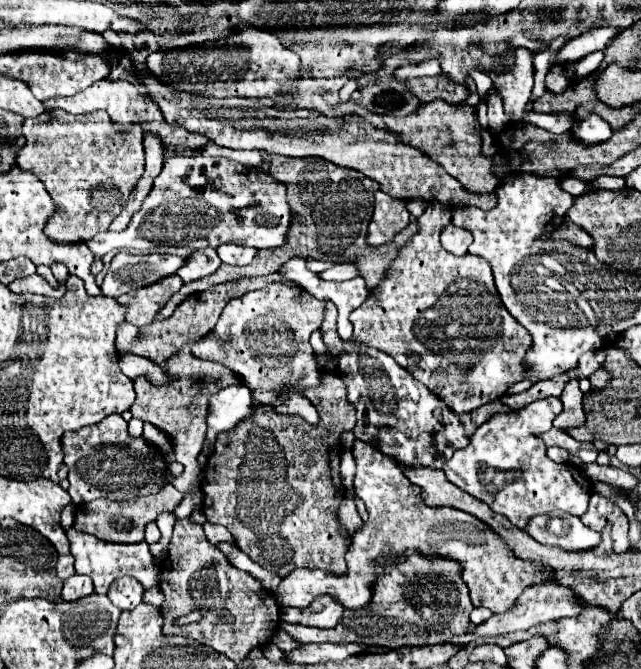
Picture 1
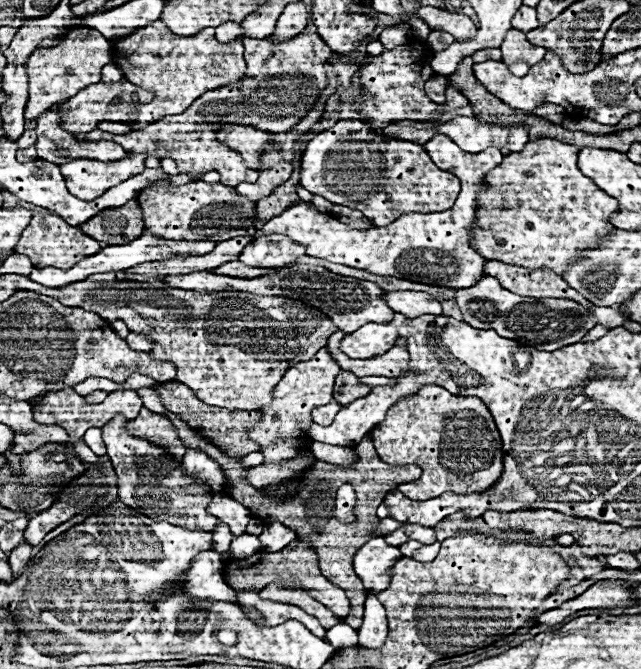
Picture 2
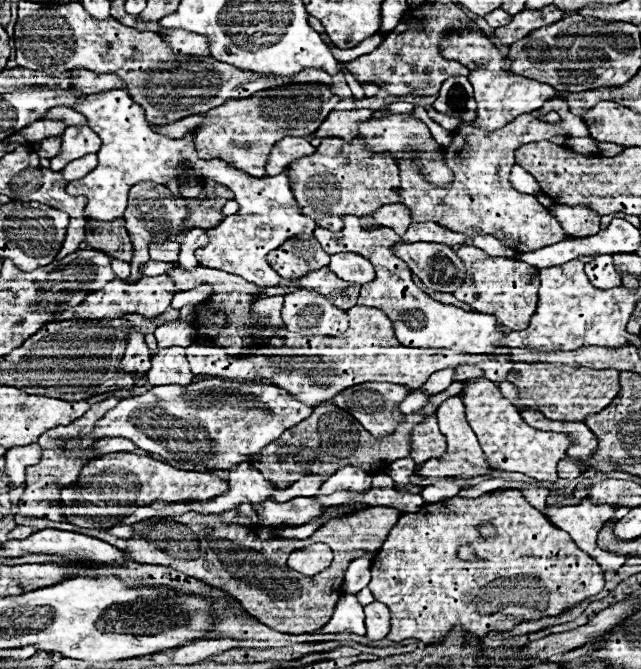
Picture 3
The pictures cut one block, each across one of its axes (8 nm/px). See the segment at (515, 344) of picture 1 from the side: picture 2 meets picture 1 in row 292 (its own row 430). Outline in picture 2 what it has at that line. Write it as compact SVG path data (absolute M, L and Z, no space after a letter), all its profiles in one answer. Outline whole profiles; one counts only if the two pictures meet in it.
M428 384L416 394L398 400L386 420L372 428L372 442L382 462L392 466L418 464L422 476L400 486L410 500L430 500L442 492L484 492L502 476L502 438L490 410L476 396L452 396L448 390Z

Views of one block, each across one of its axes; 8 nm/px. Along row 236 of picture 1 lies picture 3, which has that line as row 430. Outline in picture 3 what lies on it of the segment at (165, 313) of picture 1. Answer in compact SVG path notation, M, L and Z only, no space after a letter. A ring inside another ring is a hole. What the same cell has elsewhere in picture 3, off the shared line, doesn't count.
M452 382L442 394L430 396L428 404L422 410L418 410L416 414L404 416L404 422L400 422L398 428L394 430L394 434L390 434L388 438L374 438L352 416L348 416L344 410L334 408L332 404L328 404L328 406L326 404L316 406L314 412L312 412L312 416L306 418L306 422L300 422L298 426L292 426L290 430L286 430L280 438L276 438L272 444L268 444L258 454L254 454L250 462L276 488L288 488L288 486L292 486L296 480L300 480L300 478L296 478L296 474L298 476L308 476L308 474L332 476L332 474L336 474L344 466L354 466L354 468L362 468L366 472L370 472L371 470L371 473L374 473L378 468L380 470L384 462L392 464L396 460L406 458L408 452L410 452L408 442L410 442L410 430L412 430L412 426L416 426L418 422L422 422L426 414L436 412L436 408L444 400L448 400L452 396L458 396L460 392L462 392L462 382ZM282 444L286 444L290 448L290 456L284 462L278 462L276 460L276 448L282 446Z

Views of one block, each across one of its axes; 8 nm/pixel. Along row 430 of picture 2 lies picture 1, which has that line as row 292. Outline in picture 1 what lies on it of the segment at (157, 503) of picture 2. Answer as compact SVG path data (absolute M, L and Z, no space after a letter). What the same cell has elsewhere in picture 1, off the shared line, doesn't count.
M120 252L114 256L100 290L104 296L118 298L134 288L144 288L160 282L166 276L174 276L184 264L186 258L170 254L160 256L160 254Z

